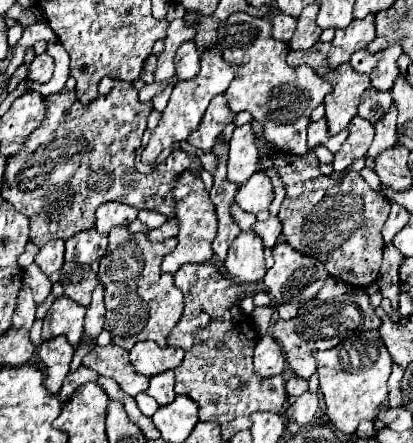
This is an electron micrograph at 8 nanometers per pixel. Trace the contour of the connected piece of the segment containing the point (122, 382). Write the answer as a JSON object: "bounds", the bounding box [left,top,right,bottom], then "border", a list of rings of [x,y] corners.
{"bounds":[83,344,149,396],"border":[[[115,344],[95,346],[83,358],[83,366],[93,368],[101,376],[113,378],[121,386],[121,390],[129,396],[137,396],[149,386],[149,378],[143,374],[137,374],[133,364],[129,362],[129,352]]]}

